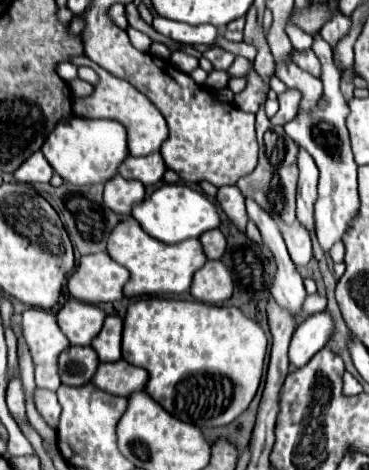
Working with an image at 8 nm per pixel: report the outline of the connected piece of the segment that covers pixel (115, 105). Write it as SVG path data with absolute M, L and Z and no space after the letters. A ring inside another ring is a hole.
M77 56L71 62L77 66L89 66L99 74L99 84L95 86L93 94L87 98L75 98L73 110L85 118L111 118L111 120L121 122L127 128L127 136L129 136L127 144L129 144L131 156L149 156L151 152L159 152L161 144L169 136L169 130L167 130L163 114L155 108L155 104L145 94L135 90L129 82L113 76L111 72L107 72L105 68L97 66L93 60L89 60L87 56Z

